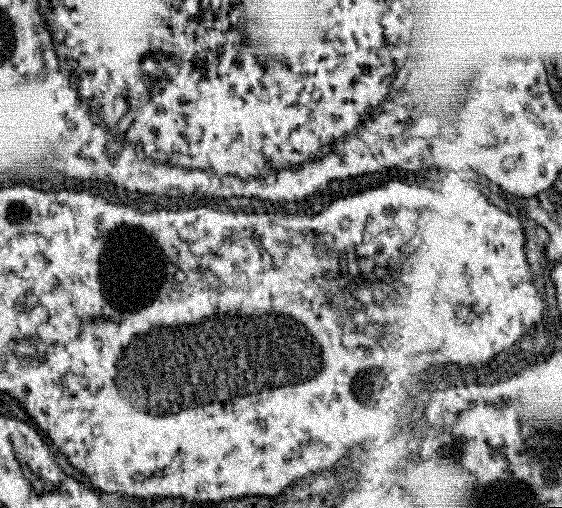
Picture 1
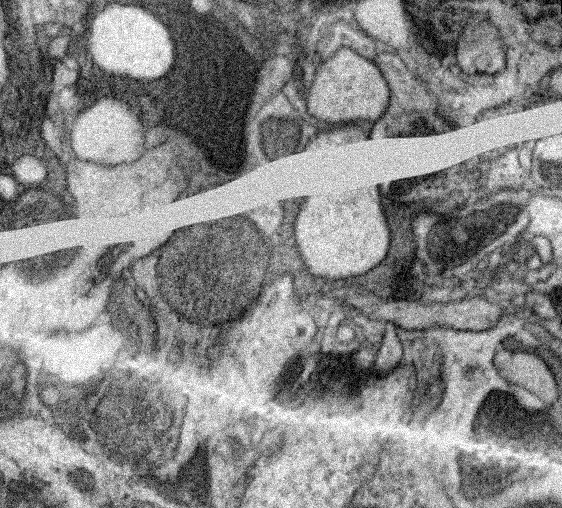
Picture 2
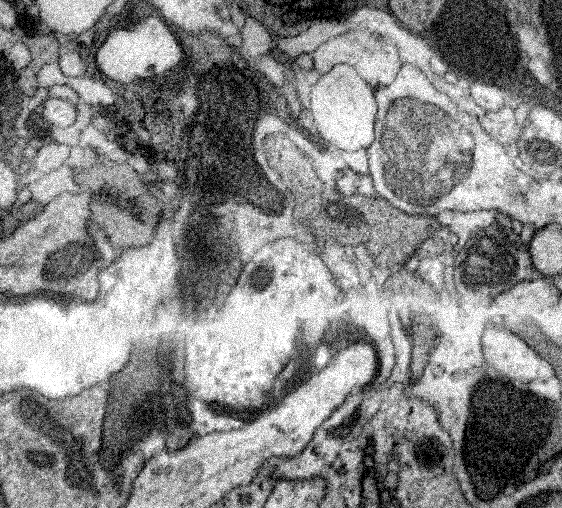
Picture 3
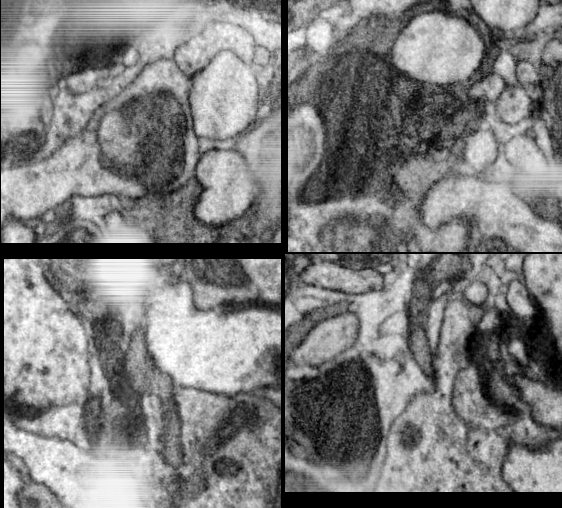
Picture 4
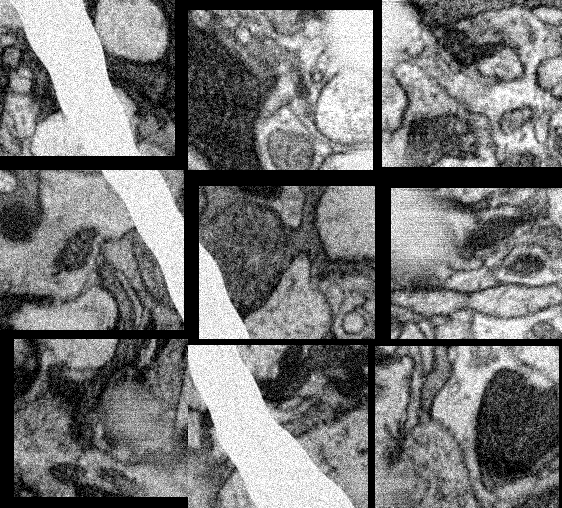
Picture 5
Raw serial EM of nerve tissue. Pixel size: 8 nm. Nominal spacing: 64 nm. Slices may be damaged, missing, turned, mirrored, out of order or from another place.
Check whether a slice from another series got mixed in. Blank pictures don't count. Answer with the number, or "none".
1

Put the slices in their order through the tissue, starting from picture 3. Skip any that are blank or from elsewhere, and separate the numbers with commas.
3, 4, 5, 2

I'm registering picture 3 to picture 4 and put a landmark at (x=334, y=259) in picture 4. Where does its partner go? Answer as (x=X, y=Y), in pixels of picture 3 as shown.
(x=518, y=277)

